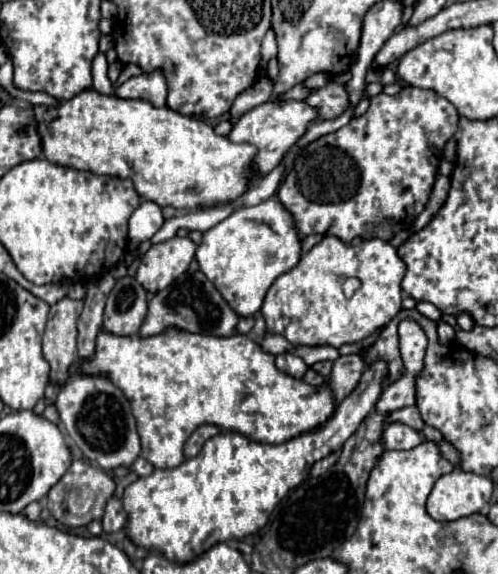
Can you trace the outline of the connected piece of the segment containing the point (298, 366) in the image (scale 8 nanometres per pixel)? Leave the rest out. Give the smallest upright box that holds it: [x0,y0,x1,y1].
[276,353,308,379]

